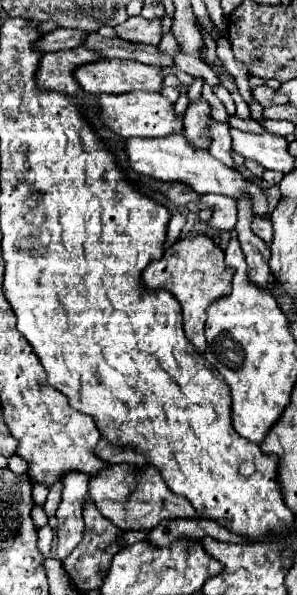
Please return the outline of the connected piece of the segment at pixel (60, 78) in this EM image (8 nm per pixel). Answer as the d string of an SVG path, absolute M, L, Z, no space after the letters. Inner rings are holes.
M80 46L76 50L60 50L60 52L48 52L42 56L38 66L38 88L40 90L56 90L64 94L76 94L80 90L80 84L74 78L74 70L82 66L84 62L98 62L102 60L96 52L88 50L86 46Z

